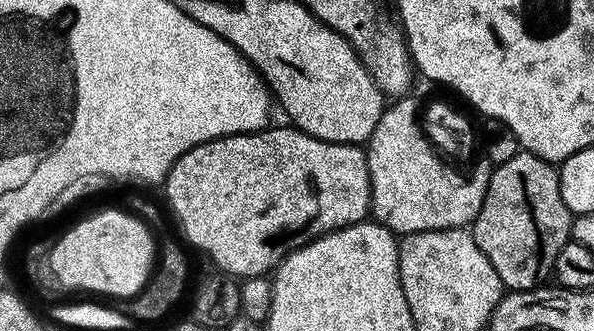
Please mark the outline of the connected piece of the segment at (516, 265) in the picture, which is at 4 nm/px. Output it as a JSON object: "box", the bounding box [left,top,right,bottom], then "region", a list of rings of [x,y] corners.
{"box":[469,150,574,291],"region":[[[520,150],[509,161],[498,164],[494,168],[491,180],[479,207],[479,216],[470,224],[469,230],[475,237],[475,244],[481,253],[497,269],[497,277],[503,282],[507,291],[524,291],[535,289],[544,282],[546,275],[550,276],[555,266],[555,258],[568,242],[570,242],[571,227],[574,216],[565,201],[561,200],[558,170],[545,159],[538,159],[529,151]]]}

